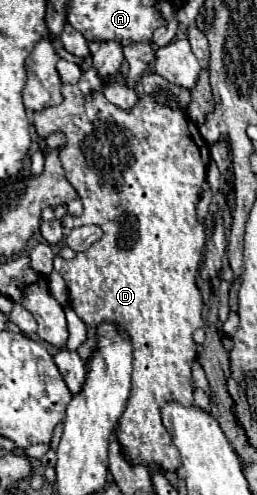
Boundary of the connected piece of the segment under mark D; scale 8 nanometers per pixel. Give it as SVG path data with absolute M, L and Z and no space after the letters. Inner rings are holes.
M91 68L83 72L83 78L75 86L65 84L61 92L65 96L63 104L35 112L33 124L37 134L43 138L53 132L63 132L67 136L59 158L85 210L79 218L63 216L63 226L73 228L97 224L105 232L99 242L91 244L85 252L77 252L75 258L55 258L55 270L63 276L69 290L69 304L87 326L87 340L77 348L77 354L83 362L89 358L89 346L93 346L97 338L97 326L105 322L117 324L129 334L133 346L133 388L127 410L119 422L117 440L129 464L177 472L181 466L181 456L169 432L161 424L161 408L167 402L193 406L191 364L197 356L193 332L195 328L203 328L203 300L195 282L205 248L205 228L197 222L195 210L211 152L197 126L183 110L177 110L175 104L161 106L153 98L141 98L135 110L129 112L111 106L111 102L103 98L103 92L99 92L99 78L95 78L95 70ZM89 92L93 92L91 98L87 98Z

